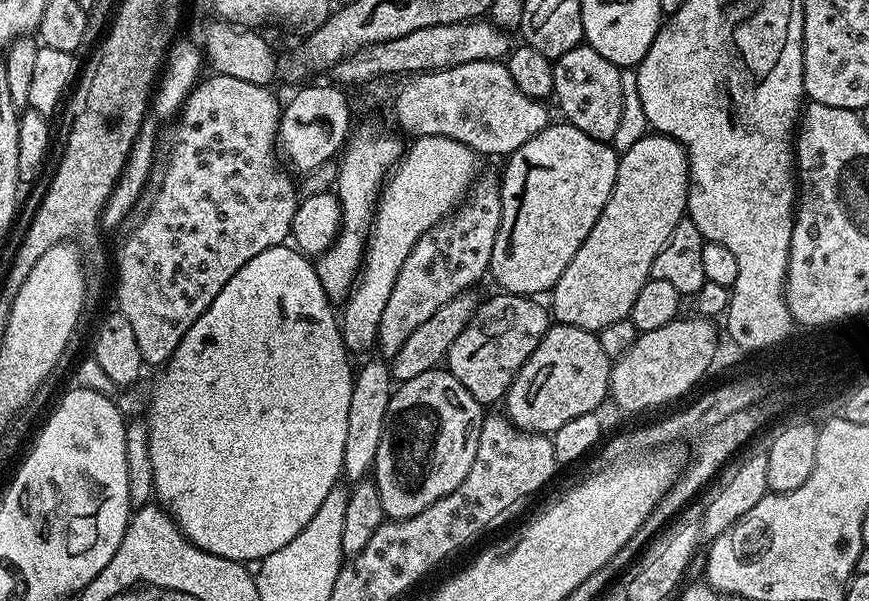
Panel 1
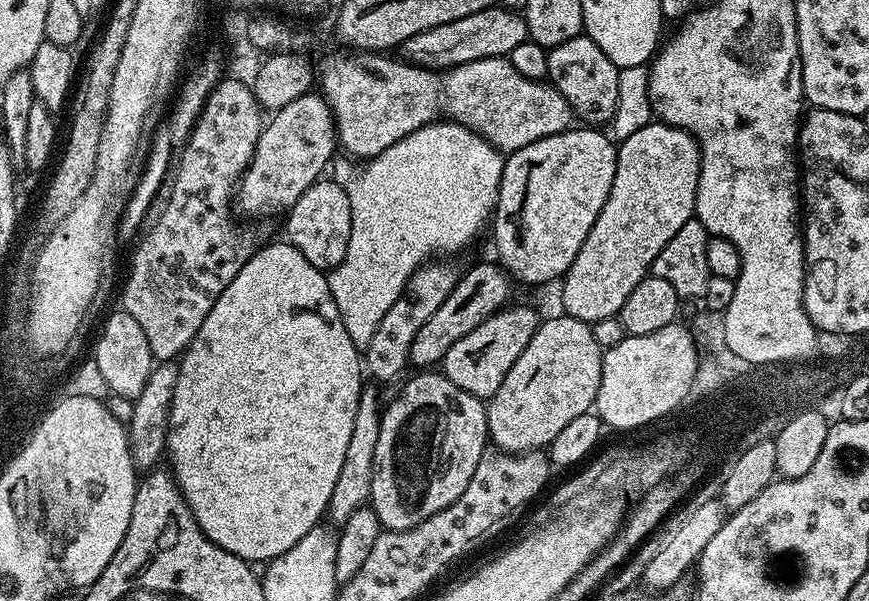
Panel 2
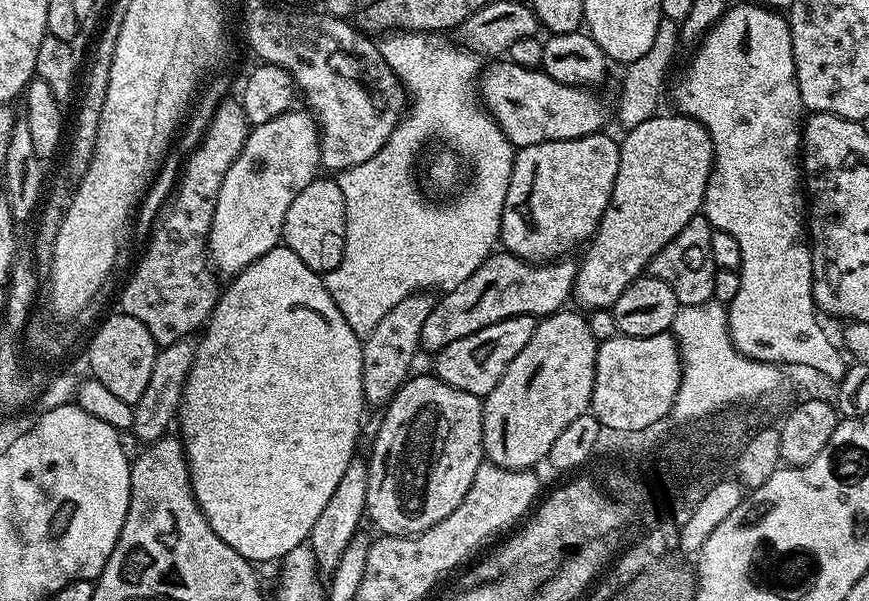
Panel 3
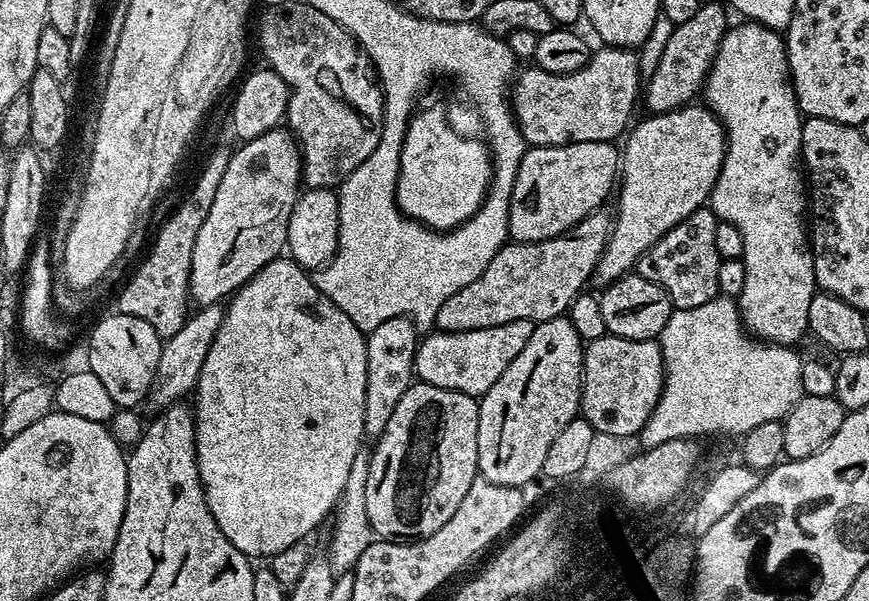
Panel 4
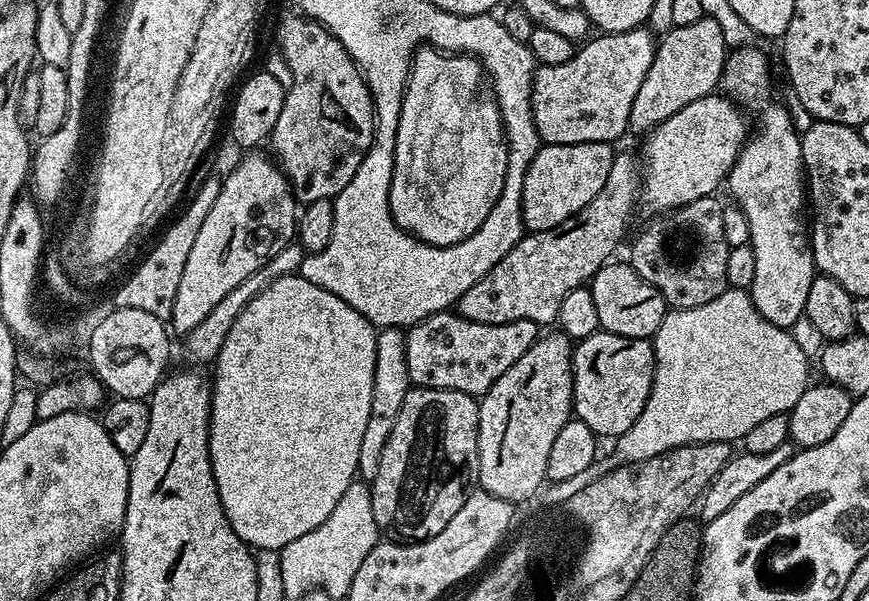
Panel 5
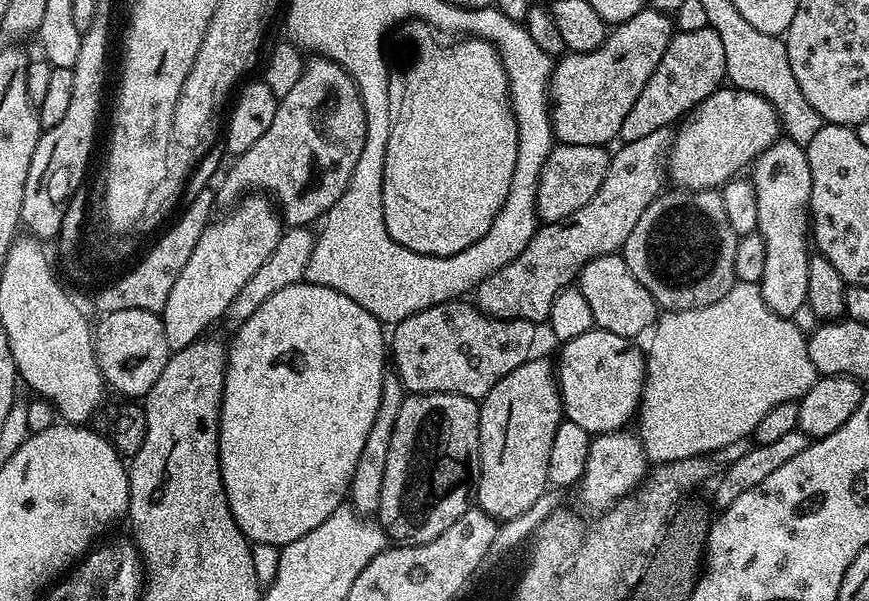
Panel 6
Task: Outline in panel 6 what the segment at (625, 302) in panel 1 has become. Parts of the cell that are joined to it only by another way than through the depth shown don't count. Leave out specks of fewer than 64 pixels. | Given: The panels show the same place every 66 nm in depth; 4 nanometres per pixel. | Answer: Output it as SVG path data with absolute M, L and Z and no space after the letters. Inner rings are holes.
M721 86L710 98L696 105L683 120L679 121L672 138L672 148L668 151L666 172L677 189L697 192L703 188L719 189L729 180L739 177L740 172L749 167L757 157L776 140L781 139L782 127L779 113L774 106L753 92L741 88Z

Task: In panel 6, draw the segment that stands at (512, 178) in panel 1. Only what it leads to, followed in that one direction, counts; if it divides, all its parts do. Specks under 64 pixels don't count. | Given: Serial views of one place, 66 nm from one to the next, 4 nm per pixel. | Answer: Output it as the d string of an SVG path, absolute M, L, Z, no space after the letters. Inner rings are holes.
M557 143L550 158L546 158L546 166L542 166L542 174L538 178L537 217L544 222L565 220L567 216L574 214L574 210L586 206L586 202L590 202L590 198L598 194L598 186L602 186L606 178L609 159L609 149L604 146Z

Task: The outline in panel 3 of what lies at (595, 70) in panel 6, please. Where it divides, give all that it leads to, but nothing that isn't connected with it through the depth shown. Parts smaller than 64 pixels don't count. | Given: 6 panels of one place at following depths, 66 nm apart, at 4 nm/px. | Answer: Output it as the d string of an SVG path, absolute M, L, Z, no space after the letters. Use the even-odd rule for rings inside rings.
M504 58L499 62L483 69L482 75L478 81L478 96L482 101L483 107L496 119L496 124L510 138L512 147L519 150L526 146L538 146L542 142L562 142L570 138L586 138L592 136L595 132L604 132L608 116L610 120L610 104L603 100L591 87L570 86L562 82L554 82L540 68L523 68L512 63L511 60Z

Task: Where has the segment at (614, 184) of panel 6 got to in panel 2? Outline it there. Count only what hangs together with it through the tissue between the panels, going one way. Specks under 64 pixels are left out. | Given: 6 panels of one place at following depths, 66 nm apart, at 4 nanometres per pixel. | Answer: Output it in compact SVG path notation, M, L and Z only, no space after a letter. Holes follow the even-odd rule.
M491 263L476 264L468 273L465 271L460 281L454 286L450 298L446 298L446 302L442 302L442 306L438 306L438 310L434 310L430 318L426 318L422 330L414 334L414 342L410 350L410 364L413 369L428 370L439 365L444 359L446 350L450 350L454 342L466 338L470 330L482 326L486 318L490 318L509 303L508 295L512 292L511 282L513 281L499 263Z

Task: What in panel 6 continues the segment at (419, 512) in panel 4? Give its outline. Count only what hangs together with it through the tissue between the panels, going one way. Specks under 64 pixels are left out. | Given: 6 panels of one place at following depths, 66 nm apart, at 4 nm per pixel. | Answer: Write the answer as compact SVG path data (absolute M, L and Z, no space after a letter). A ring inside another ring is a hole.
M422 392L419 394L405 395L402 402L402 410L398 410L398 422L394 422L394 434L390 438L390 454L386 458L386 475L382 477L382 498L380 499L380 510L378 523L383 528L389 541L400 546L409 544L425 544L438 534L446 530L446 526L454 526L458 518L470 507L470 497L474 492L474 477L480 470L480 406L479 403L465 396L459 396L453 392Z

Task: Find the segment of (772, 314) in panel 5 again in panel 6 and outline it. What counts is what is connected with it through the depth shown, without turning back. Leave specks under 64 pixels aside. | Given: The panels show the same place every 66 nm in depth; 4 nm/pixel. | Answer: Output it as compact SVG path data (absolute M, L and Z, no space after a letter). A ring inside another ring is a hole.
M778 139L751 165L750 179L752 190L756 193L756 209L758 210L756 231L766 242L766 262L759 283L760 293L766 306L770 306L770 310L774 310L780 316L792 318L797 315L795 312L799 308L803 309L808 302L808 291L806 290L810 255L810 209L808 203L812 197L812 183L810 182L810 162L807 151L793 140Z

